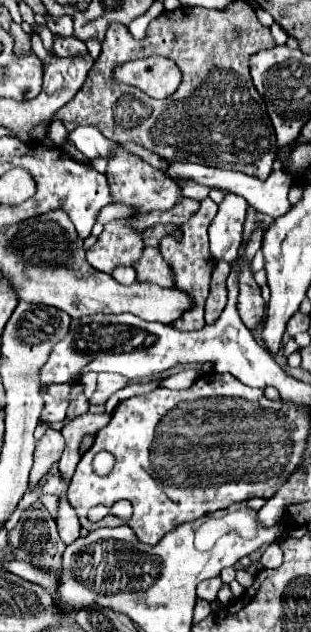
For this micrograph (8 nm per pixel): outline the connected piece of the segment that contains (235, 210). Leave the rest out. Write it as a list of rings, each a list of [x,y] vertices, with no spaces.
[[[227,194],[225,200],[219,204],[219,212],[209,226],[213,260],[231,264],[233,258],[237,258],[239,246],[243,242],[243,224],[247,218],[247,210],[249,204],[237,194]]]

